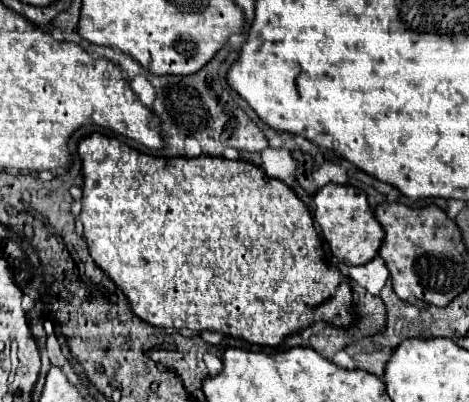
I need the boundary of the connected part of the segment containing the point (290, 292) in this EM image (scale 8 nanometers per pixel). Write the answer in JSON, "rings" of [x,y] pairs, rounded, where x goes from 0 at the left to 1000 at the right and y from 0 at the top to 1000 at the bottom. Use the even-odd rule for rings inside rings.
{"rings":[[[213,331],[183,336],[166,351],[166,386],[175,400],[175,525],[171,550],[179,560],[179,595],[188,604],[192,639],[200,654],[247,704],[247,714],[269,734],[277,769],[286,784],[294,784],[303,799],[328,808],[328,813],[371,813],[371,818],[409,818],[409,823],[465,823],[490,838],[525,843],[529,853],[550,858],[597,858],[601,843],[618,828],[635,828],[652,818],[670,799],[699,799],[716,813],[742,813],[755,794],[751,769],[751,719],[742,704],[742,689],[725,679],[721,664],[699,659],[695,629],[682,609],[678,580],[665,555],[665,535],[657,515],[635,495],[635,485],[597,445],[567,435],[554,415],[529,405],[529,400],[490,400],[478,391],[320,391],[307,381],[294,381],[290,371],[256,356],[252,346],[235,346]]]}

